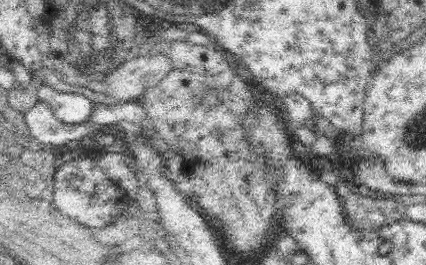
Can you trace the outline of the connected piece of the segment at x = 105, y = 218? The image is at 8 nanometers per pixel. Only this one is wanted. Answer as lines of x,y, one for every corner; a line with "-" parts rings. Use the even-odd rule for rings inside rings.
79,154
65,158
63,164
56,167
53,183
53,205
68,217
82,221
90,229
106,227
114,223
118,215
127,212
117,199
120,195
119,189
104,173
95,154

